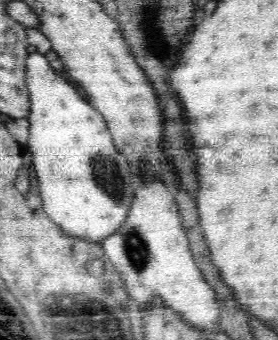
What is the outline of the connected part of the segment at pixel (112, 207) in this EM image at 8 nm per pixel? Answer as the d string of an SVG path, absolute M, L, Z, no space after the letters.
M40 52L31 53L25 61L26 88L31 97L28 117L29 140L27 150L32 156L32 169L37 175L39 194L46 215L65 233L66 237L78 237L86 242L102 244L106 237L116 233L128 217L134 193L138 192L140 182L129 172L126 158L112 145L106 121L92 109L88 99L78 87L62 73L50 67L49 61Z

